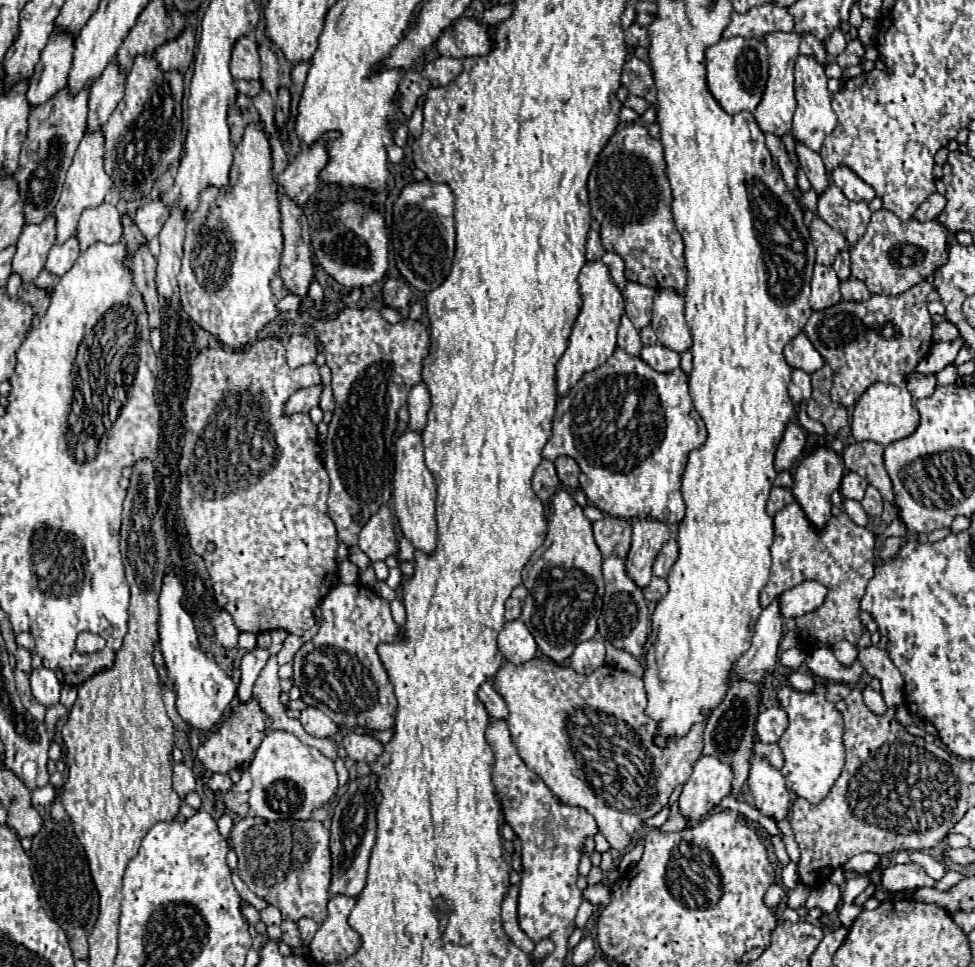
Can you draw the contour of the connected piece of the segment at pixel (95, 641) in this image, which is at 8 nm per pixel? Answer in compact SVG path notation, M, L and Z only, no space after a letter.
M82 632L76 640L76 651L79 653L92 653L102 650L106 642L104 638L90 632Z

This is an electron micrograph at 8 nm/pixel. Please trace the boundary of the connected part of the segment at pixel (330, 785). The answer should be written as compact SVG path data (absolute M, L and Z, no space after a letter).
M284 730L266 734L250 764L250 774L254 784L250 788L248 815L264 820L308 820L312 810L328 804L338 788L334 762Z

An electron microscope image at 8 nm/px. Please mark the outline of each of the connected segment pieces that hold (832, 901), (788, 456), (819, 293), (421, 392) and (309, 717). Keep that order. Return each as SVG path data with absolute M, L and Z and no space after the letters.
M824 882L822 886L818 886L816 890L810 892L808 896L808 902L806 902L806 908L820 908L822 912L830 914L838 908L838 902L840 902L840 888L832 882Z
M788 424L788 428L784 432L784 438L782 438L782 442L776 450L776 458L774 458L776 472L790 470L792 464L802 456L804 444L806 444L806 436L804 436L802 428L796 426L796 424Z
M814 266L812 276L812 294L810 294L810 306L814 310L824 310L840 302L840 280L832 266Z
M424 382L416 384L408 392L408 410L410 410L410 424L408 428L416 434L422 434L426 428L426 414L430 410L430 392Z
M304 708L300 722L302 722L304 730L316 738L330 738L338 732L338 726L318 708Z

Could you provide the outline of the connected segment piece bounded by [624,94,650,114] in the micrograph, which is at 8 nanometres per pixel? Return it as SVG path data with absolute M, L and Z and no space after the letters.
M630 94L624 106L628 106L628 108L632 108L632 110L636 110L638 114L644 114L644 112L648 110L648 106L650 106L650 104L648 104L648 102L644 100L644 98L640 98L640 96L634 96L634 94Z

